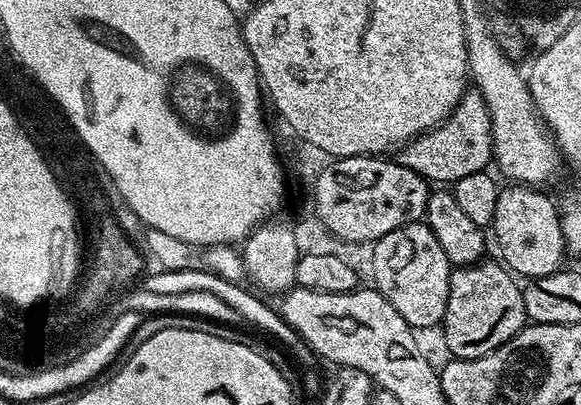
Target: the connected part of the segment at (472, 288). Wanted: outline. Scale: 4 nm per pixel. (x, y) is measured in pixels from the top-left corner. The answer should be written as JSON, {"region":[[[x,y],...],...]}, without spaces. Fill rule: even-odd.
{"region":[[[488,261],[453,269],[450,276],[450,296],[442,331],[452,358],[486,356],[506,344],[528,322],[521,283],[499,261]]]}

